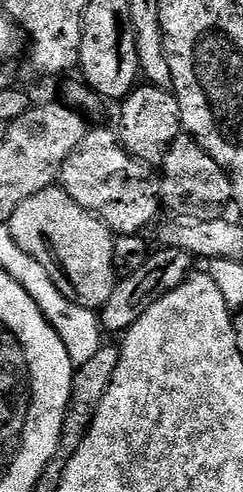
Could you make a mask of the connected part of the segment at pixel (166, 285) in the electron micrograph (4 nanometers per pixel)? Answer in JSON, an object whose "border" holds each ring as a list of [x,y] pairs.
{"border":[[[160,247],[157,250],[157,253],[155,250],[149,256],[146,264],[137,273],[123,278],[114,287],[114,295],[110,295],[110,299],[106,299],[106,303],[98,310],[100,326],[103,327],[105,334],[127,333],[129,327],[138,323],[138,319],[142,319],[142,315],[146,315],[146,311],[150,311],[150,307],[154,307],[154,303],[162,299],[162,295],[174,291],[174,287],[181,285],[193,272],[194,258],[186,251],[167,247]]]}

